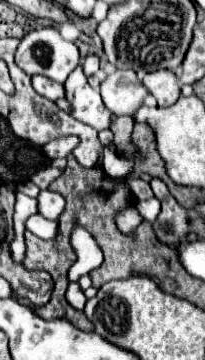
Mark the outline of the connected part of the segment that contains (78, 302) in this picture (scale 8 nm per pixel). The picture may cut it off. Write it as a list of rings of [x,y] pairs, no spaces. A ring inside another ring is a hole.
[[[73,282],[73,284],[69,284],[69,288],[67,288],[67,302],[75,308],[75,310],[83,310],[83,306],[85,306],[85,294],[83,294],[83,290]]]

